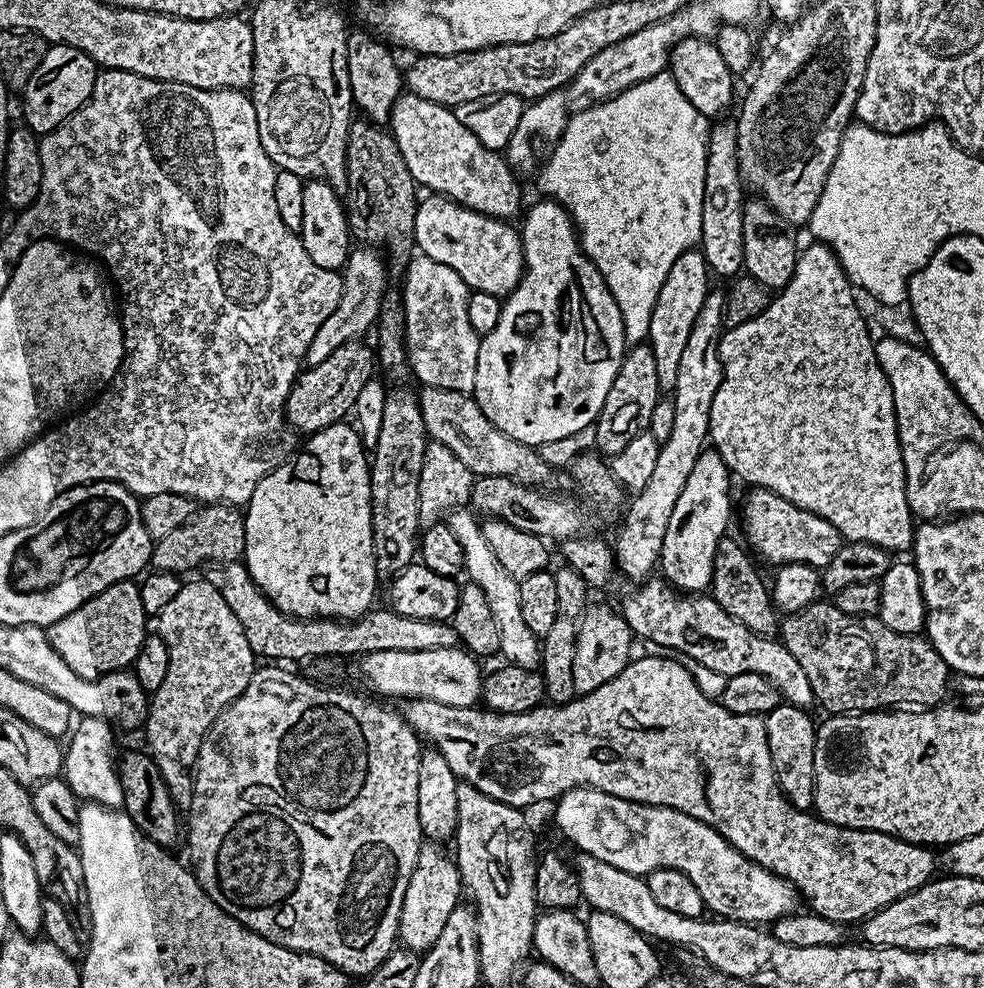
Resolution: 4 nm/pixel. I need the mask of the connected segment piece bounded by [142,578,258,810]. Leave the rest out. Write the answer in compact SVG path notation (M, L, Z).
M197 578L181 583L178 595L162 609L158 617L158 635L166 642L166 650L170 654L170 666L166 666L166 678L162 678L162 686L151 693L148 705L148 718L142 725L142 733L148 739L146 745L152 760L158 766L162 778L172 795L177 809L187 810L192 807L192 791L196 777L194 769L200 757L200 747L204 735L218 718L218 714L250 682L252 673L258 667L258 657L250 650L250 642L246 642L246 634L242 630L242 622L234 618L234 610L226 606L226 598L210 586L210 582Z

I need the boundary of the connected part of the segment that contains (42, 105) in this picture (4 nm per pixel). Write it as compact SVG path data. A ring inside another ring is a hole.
M65 44L51 45L46 58L42 58L38 70L34 70L34 78L30 78L30 82L22 90L23 123L37 134L54 131L87 102L97 75L96 61L90 59L82 50Z

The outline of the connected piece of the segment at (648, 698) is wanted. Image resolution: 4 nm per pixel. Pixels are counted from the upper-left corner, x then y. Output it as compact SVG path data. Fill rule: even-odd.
M637 655L635 658L629 659L627 666L617 676L610 678L608 682L598 686L593 692L586 692L579 698L574 698L565 706L539 706L524 713L500 713L485 710L480 706L459 708L458 706L439 704L433 700L413 700L408 698L403 701L402 715L404 721L415 730L417 736L427 741L431 747L437 748L442 754L442 758L446 758L446 762L450 762L450 770L454 770L456 777L463 783L472 784L478 790L482 790L482 794L486 794L498 802L509 804L521 810L528 810L531 804L540 804L543 800L552 802L563 796L571 788L587 786L600 788L606 794L614 794L618 798L626 798L639 804L653 804L659 808L673 808L682 814L700 820L718 834L722 834L722 838L726 838L726 842L730 842L730 846L734 846L742 854L746 854L746 858L750 858L758 866L770 870L784 880L789 880L796 888L797 893L803 899L805 896L812 903L809 904L811 911L815 912L817 916L833 920L835 924L841 926L849 926L848 924L852 923L855 925L857 922L867 920L869 916L873 916L878 910L890 906L890 902L910 894L915 888L921 888L922 885L933 879L935 872L932 871L936 868L936 860L932 857L933 849L931 847L923 844L912 844L908 840L900 840L896 836L882 834L881 832L871 832L865 828L843 828L820 819L811 811L801 810L795 808L793 804L789 804L784 796L784 791L780 789L780 783L770 758L770 746L766 738L764 716L740 716L737 713L732 713L723 707L719 699L714 698L714 700L711 700L696 685L696 680L691 674L678 661L671 660L668 657L671 655L660 655L664 656L638 657L639 655Z

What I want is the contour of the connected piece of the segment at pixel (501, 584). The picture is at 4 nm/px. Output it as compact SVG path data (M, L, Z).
M468 510L449 512L446 522L450 526L450 530L454 530L454 535L458 537L458 543L462 545L464 572L468 576L467 579L471 583L477 584L482 590L482 594L486 594L486 602L490 602L490 611L494 613L494 622L498 622L499 655L505 656L505 661L519 667L535 669L540 663L541 641L530 630L530 626L526 626L526 621L522 618L522 601L518 594L520 581L510 574L506 574L506 566L502 566L502 562L498 562L494 550L490 550L481 521L471 511L468 511L469 513L464 511Z

